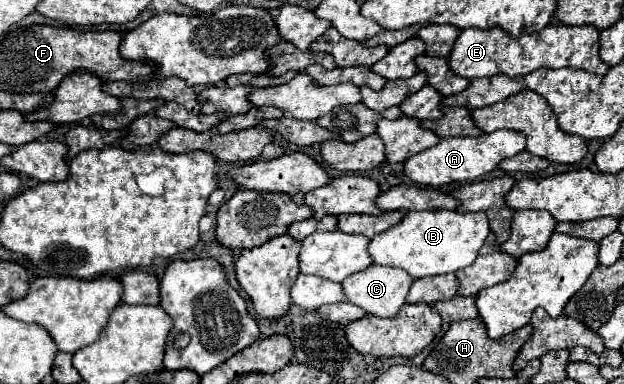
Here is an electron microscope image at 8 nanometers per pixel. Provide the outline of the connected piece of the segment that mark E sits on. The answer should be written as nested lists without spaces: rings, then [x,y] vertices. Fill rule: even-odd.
[[[548,24],[538,34],[526,34],[522,38],[508,38],[506,32],[494,30],[480,30],[480,28],[466,28],[460,32],[458,40],[452,46],[450,54],[450,68],[472,80],[472,78],[490,78],[496,74],[506,74],[510,78],[526,76],[538,68],[570,68],[594,72],[604,76],[608,66],[598,56],[598,30],[592,26],[566,26],[566,24]]]

